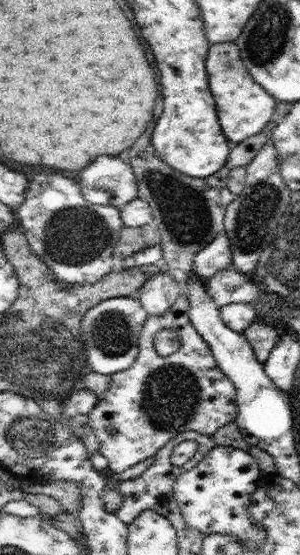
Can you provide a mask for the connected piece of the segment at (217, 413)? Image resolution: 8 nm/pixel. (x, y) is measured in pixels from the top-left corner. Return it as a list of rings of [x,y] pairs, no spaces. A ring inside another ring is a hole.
[[[182,292],[164,316],[149,316],[139,337],[139,354],[129,369],[112,375],[110,388],[98,400],[96,407],[87,414],[89,425],[99,439],[99,452],[106,457],[109,469],[120,474],[125,469],[153,458],[165,445],[184,431],[196,431],[213,436],[217,429],[229,424],[237,416],[234,384],[218,368],[211,349],[188,317],[188,297]],[[163,329],[173,329],[179,337],[181,352],[160,355],[154,347],[154,336]],[[114,426],[117,433],[110,435],[106,428]]]

